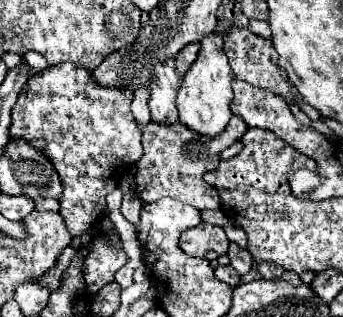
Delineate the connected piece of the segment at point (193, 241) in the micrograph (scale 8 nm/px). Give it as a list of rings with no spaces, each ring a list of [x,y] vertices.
[[[202,222],[200,226],[186,230],[180,236],[180,248],[190,254],[190,256],[198,256],[198,258],[206,258],[206,260],[216,260],[222,254],[226,254],[228,250],[228,238],[224,234],[224,230],[220,226],[212,226]]]

